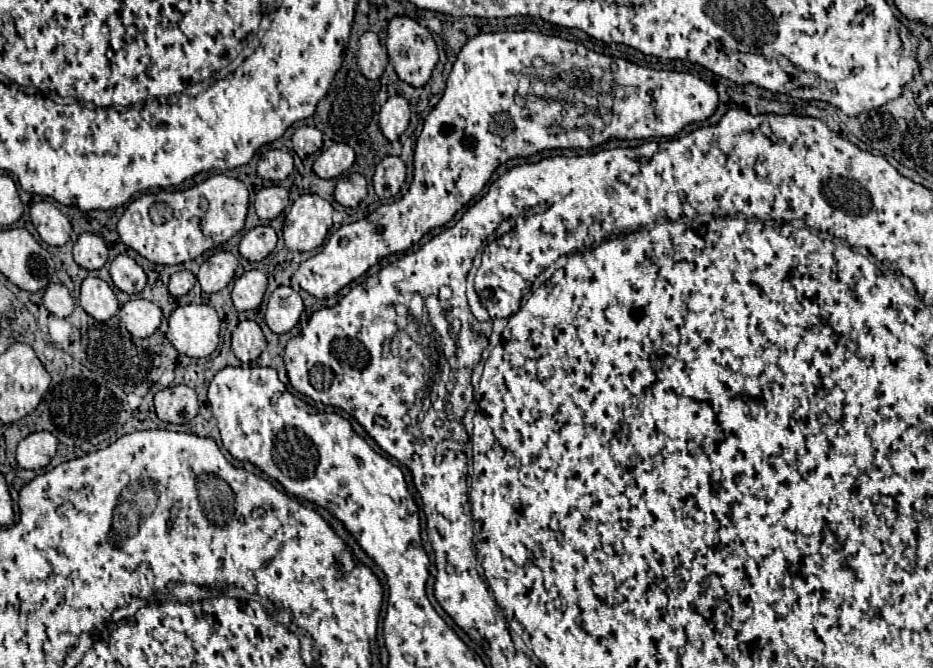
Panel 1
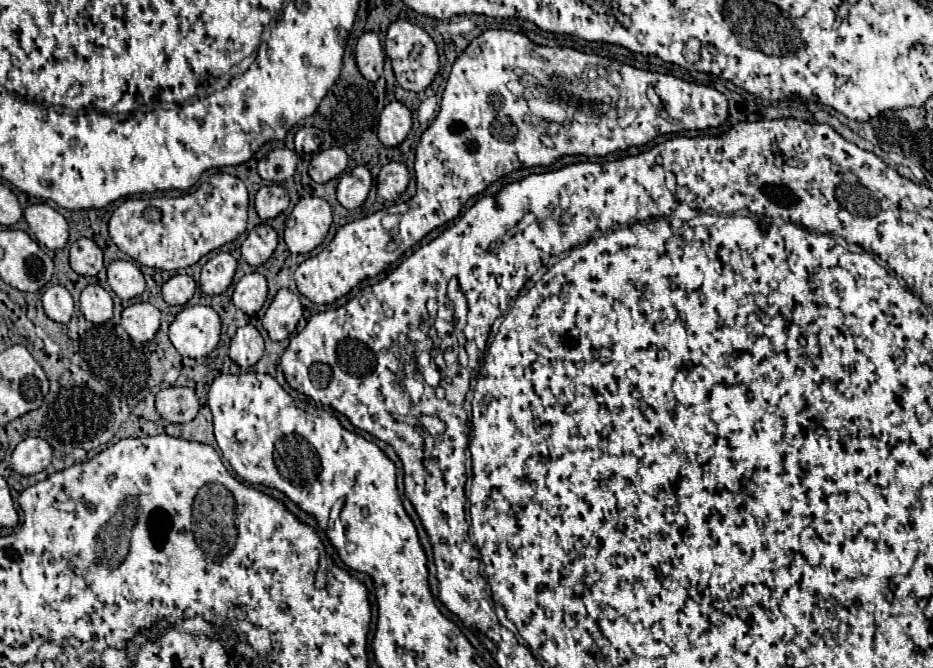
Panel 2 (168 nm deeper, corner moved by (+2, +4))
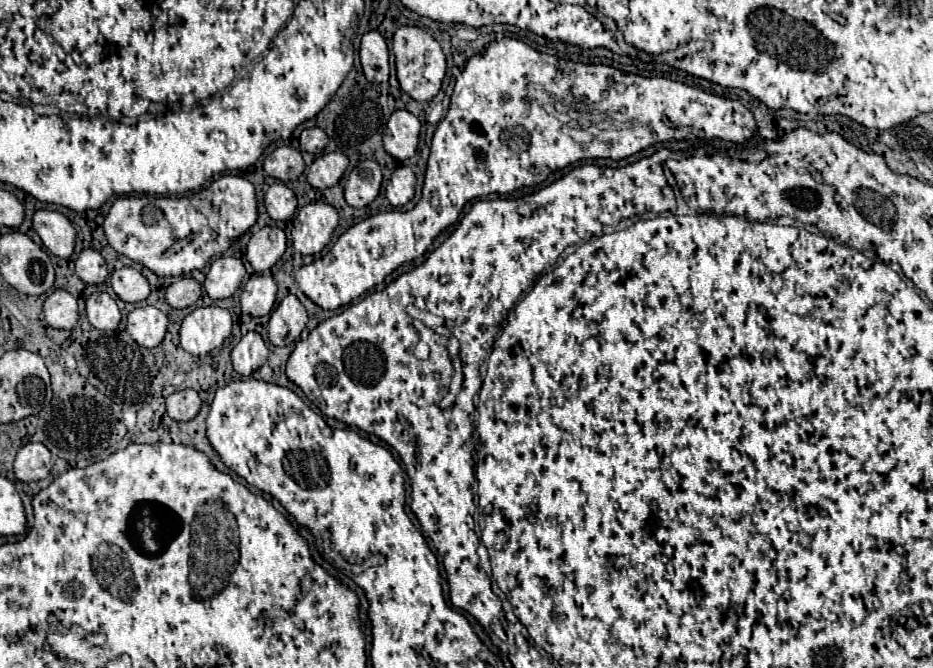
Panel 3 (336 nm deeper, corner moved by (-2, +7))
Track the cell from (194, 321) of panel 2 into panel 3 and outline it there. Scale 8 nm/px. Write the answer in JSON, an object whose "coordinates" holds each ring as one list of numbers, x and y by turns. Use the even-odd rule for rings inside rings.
{"coordinates":[[218,306,192,310,180,326,180,344,194,356,204,356,218,348,232,332,232,316]]}

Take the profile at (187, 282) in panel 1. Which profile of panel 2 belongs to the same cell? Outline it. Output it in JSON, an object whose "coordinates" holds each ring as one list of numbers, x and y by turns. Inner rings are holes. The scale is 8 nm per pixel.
{"coordinates":[[174,275,162,285,162,299,168,305,184,305,192,299,196,291,196,281,190,275]]}

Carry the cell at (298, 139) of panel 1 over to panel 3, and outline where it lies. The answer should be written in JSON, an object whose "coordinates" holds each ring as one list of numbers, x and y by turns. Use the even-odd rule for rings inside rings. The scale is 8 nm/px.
{"coordinates":[[308,128,300,134,300,150,310,154,320,154,328,144,328,136,322,128]]}

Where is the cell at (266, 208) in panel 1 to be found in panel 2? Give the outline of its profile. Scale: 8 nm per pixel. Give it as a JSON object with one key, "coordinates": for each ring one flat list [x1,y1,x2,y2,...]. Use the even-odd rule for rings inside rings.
{"coordinates":[[266,185,256,193,256,213,260,219,278,217,290,203,288,193,280,185]]}

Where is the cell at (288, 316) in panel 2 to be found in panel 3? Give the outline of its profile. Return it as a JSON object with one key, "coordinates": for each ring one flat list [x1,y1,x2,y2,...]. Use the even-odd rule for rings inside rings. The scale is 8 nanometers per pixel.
{"coordinates":[[288,294,270,314,268,338,274,346,292,344,294,340,300,338,306,322,308,322,306,308,294,294]]}

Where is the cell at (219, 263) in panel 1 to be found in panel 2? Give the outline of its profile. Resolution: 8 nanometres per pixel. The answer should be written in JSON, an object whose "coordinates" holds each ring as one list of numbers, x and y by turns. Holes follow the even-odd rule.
{"coordinates":[[218,253,208,263,202,267,202,277,200,277,200,289,214,297,220,295,228,289,236,273,236,259,230,253]]}

